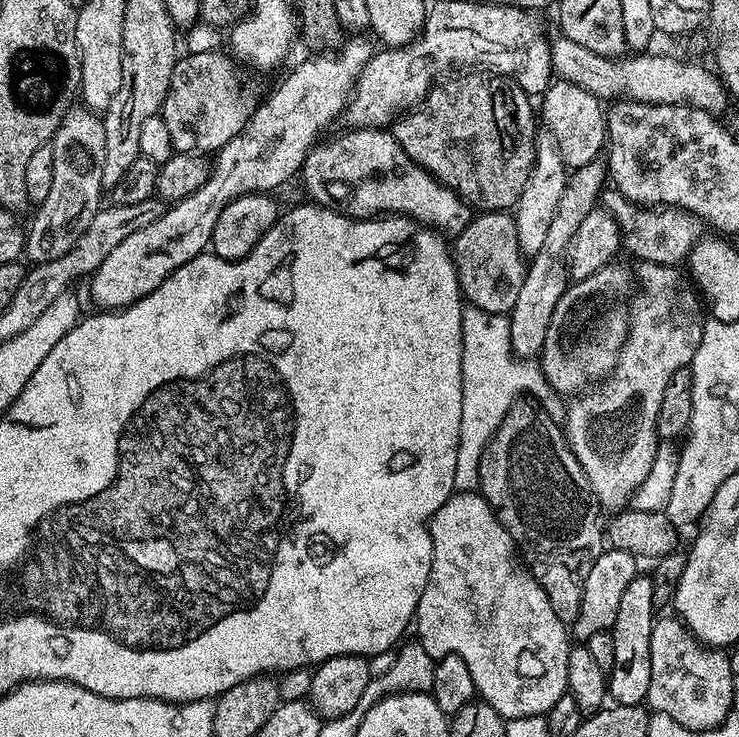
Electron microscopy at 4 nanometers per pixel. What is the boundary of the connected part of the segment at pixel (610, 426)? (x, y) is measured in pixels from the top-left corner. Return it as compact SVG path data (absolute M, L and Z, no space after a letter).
M640 262L635 265L634 280L638 285L638 295L630 304L628 337L620 351L616 368L599 386L585 391L575 401L576 408L572 406L567 409L567 415L562 421L568 445L572 447L572 452L590 482L592 493L604 510L623 509L633 499L642 482L646 481L658 447L656 419L662 407L662 394L666 394L666 386L672 384L674 374L691 365L702 342L706 312L697 289L690 283L689 277L680 271L679 267L670 264Z

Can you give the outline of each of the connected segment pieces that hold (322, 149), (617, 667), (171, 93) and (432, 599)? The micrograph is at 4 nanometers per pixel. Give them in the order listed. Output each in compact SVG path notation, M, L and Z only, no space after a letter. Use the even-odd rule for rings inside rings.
M353 128L344 130L341 136L336 136L325 144L322 143L317 143L308 151L302 169L304 188L308 191L307 199L311 203L353 218L375 218L385 214L407 216L409 220L452 238L459 236L461 230L472 221L473 209L465 204L457 192L438 182L426 169L415 164L398 146L391 131L384 128Z
M638 574L626 588L626 594L618 606L618 618L614 618L614 626L610 629L614 638L616 664L607 673L608 694L615 703L640 706L647 701L650 690L650 634L654 623L652 611L651 575Z
M213 50L202 54L184 54L177 59L174 70L170 74L170 86L164 99L162 115L166 122L166 130L170 130L170 142L176 152L191 154L215 154L226 142L230 142L233 134L244 128L250 115L250 104L244 97L244 88L240 85L240 76L236 73L237 61L223 51ZM216 124L221 124L225 132L216 132Z
M453 494L441 508L432 516L432 523L428 526L428 532L432 536L432 565L430 566L430 578L426 582L426 590L422 590L422 598L418 598L418 606L414 617L414 636L419 640L422 650L430 654L433 660L438 661L447 656L457 656L466 662L470 669L470 678L474 678L474 686L479 699L489 704L505 721L528 720L531 716L543 717L558 702L558 698L565 696L568 690L568 650L570 647L570 632L564 623L554 614L554 606L550 606L550 598L546 598L546 590L532 577L528 571L528 565L524 563L519 552L516 551L516 543L510 538L508 531L498 522L494 510L487 500L480 494Z

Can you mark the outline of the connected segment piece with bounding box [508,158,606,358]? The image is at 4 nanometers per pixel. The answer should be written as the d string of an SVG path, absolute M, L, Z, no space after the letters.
M600 158L575 169L568 177L568 185L566 190L562 190L562 198L558 202L558 210L554 210L554 222L550 222L546 242L542 245L539 254L527 261L522 290L508 316L510 342L512 351L517 357L536 358L544 349L546 330L550 330L550 318L554 315L554 306L558 306L558 298L562 298L570 283L566 269L568 247L578 234L578 226L582 226L586 214L590 214L597 207L598 199L606 188L604 180L606 184L606 164Z

